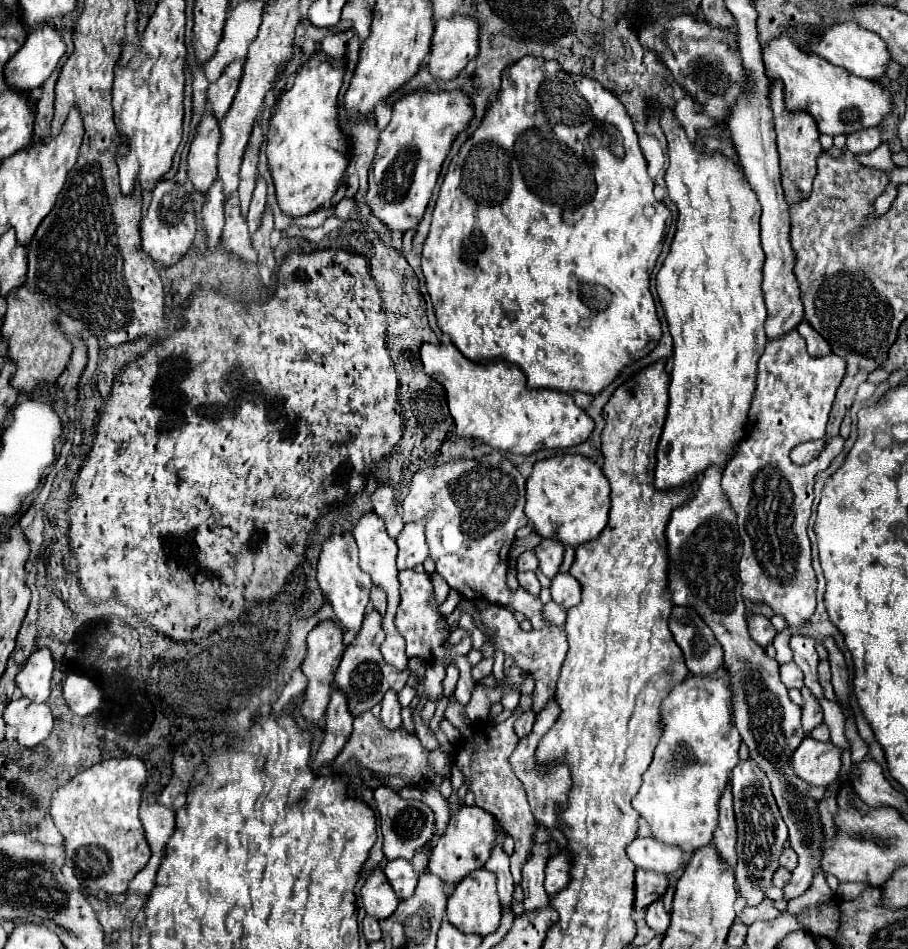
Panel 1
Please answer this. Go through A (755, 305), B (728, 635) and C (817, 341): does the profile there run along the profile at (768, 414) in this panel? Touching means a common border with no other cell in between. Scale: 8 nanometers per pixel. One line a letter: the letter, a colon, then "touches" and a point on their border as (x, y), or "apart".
A: touches (750, 404)
B: touches (738, 532)
C: touches (806, 347)

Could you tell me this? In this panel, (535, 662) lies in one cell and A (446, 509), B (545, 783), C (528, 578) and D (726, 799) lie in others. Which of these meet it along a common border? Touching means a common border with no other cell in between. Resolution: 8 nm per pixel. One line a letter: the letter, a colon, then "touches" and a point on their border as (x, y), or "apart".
A: touches (500, 605)
B: touches (546, 705)
C: apart
D: apart

